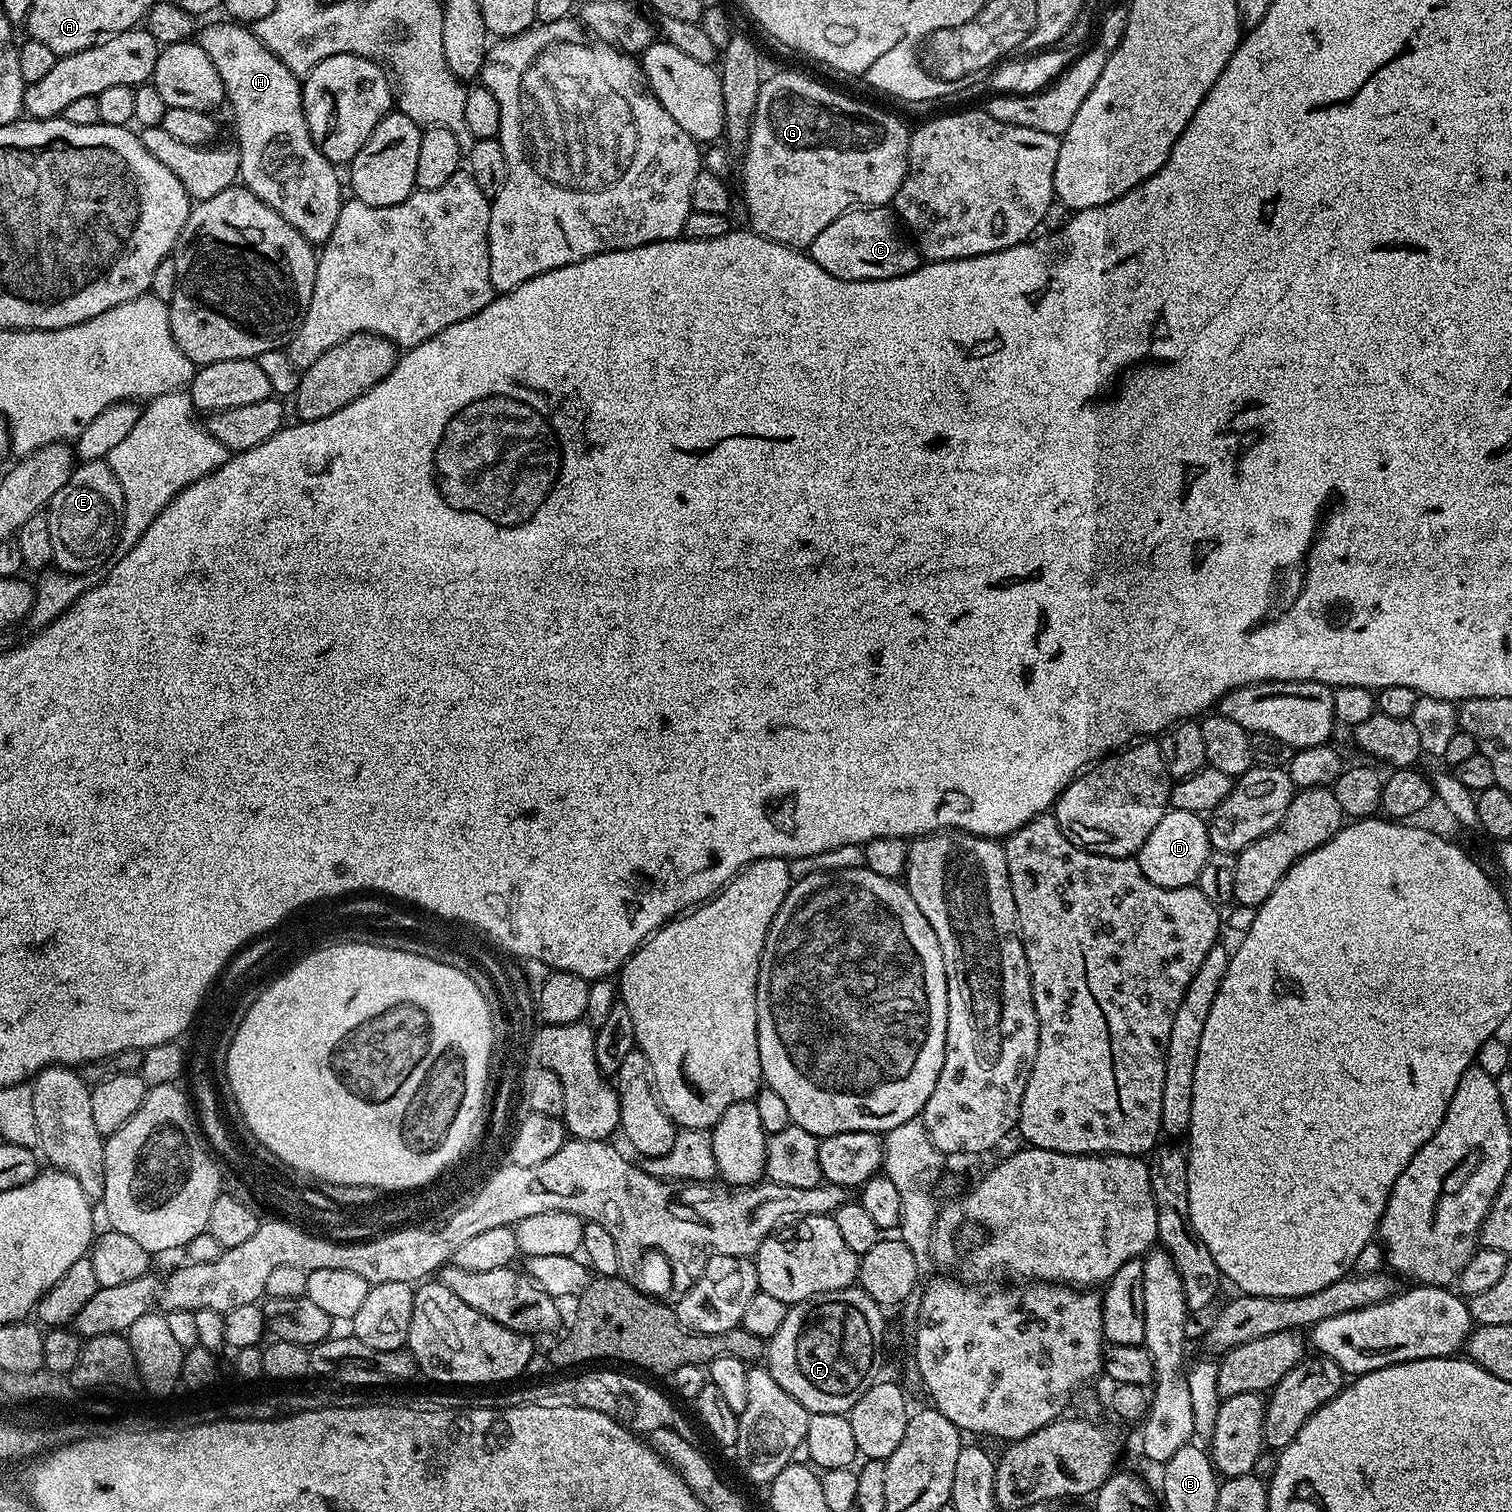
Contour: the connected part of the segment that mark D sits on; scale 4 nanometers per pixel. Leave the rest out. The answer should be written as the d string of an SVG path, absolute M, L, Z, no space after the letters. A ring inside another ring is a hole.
M1172 808L1154 830L1150 830L1150 838L1142 842L1140 851L1134 859L1154 882L1154 886L1163 888L1186 888L1195 885L1202 874L1202 866L1206 866L1206 858L1214 851L1210 838L1208 837L1208 826L1205 817L1198 812L1187 812Z

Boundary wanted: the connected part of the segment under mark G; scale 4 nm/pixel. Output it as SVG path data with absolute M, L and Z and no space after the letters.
M776 72L772 77L765 79L763 84L760 86L760 93L757 98L757 106L753 111L752 125L750 126L748 141L746 147L743 149L744 152L744 204L748 207L748 220L750 223L751 231L757 232L759 236L764 236L768 240L773 240L779 244L785 244L791 248L797 250L808 250L811 249L814 238L818 238L818 234L822 234L822 230L826 226L830 226L830 222L834 222L834 218L838 218L844 212L847 212L857 206L888 206L893 203L898 194L898 190L902 186L904 181L904 175L908 169L908 137L910 135L910 128L907 128L902 121L896 116L891 116L888 112L883 112L880 108L875 108L872 104L863 104L860 100L851 100L848 96L843 96L840 92L835 92L832 88L827 88L824 84L819 84L816 80L811 80L808 76L803 76L800 72Z

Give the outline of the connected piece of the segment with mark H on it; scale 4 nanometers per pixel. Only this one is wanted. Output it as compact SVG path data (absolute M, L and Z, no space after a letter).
M227 22L228 24L208 24L199 29L198 43L202 50L206 50L206 58L210 58L210 62L214 62L214 70L218 70L218 74L224 83L224 95L226 97L227 107L232 107L232 120L236 123L236 140L238 151L240 153L240 175L243 187L249 188L258 198L262 198L262 202L266 202L266 206L270 206L274 210L278 210L278 214L282 214L282 218L286 218L288 222L296 230L306 237L313 246L323 246L330 238L330 234L334 230L334 222L338 222L338 214L342 203L342 195L340 196L340 176L337 165L331 164L327 158L320 152L320 145L312 141L312 135L308 129L308 119L304 113L304 94L302 91L301 77L295 76L293 72L277 58L271 50L267 48L256 37L255 31L251 27L245 26L239 22Z

